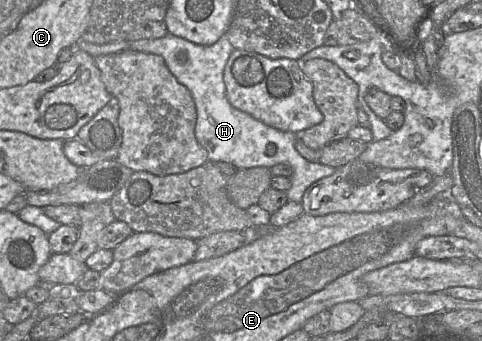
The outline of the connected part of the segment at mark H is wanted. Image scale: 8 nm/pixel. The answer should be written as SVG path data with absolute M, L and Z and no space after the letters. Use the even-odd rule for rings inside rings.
M170 33L162 38L134 40L128 43L132 50L161 56L177 81L190 91L196 108L195 137L207 151L209 161L230 163L237 169L259 166L271 168L279 163L287 163L293 172L289 177L291 187L286 191L286 195L288 201L300 203L311 184L336 171L332 166L310 162L302 157L295 148L298 139L295 133L268 126L230 104L226 96L223 74L235 48L226 35L210 46L197 45ZM181 51L187 54L185 63L179 63L176 58Z

